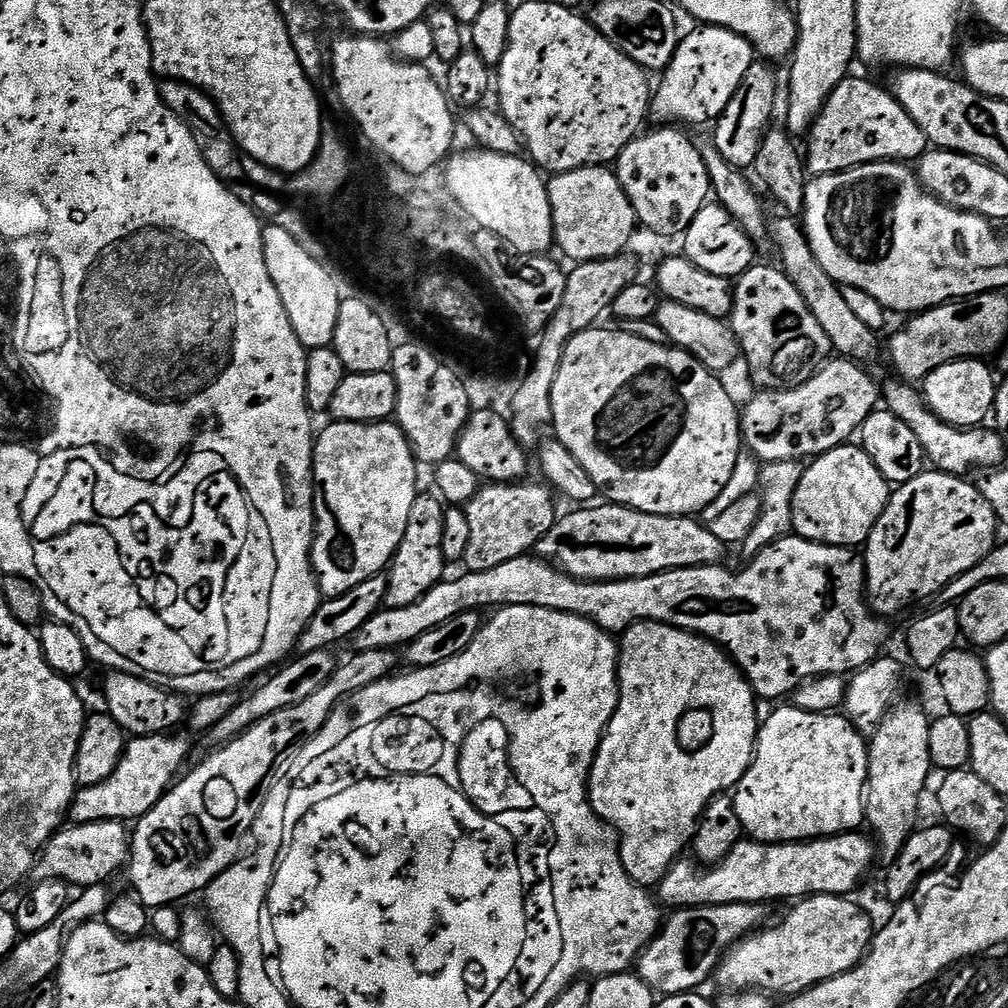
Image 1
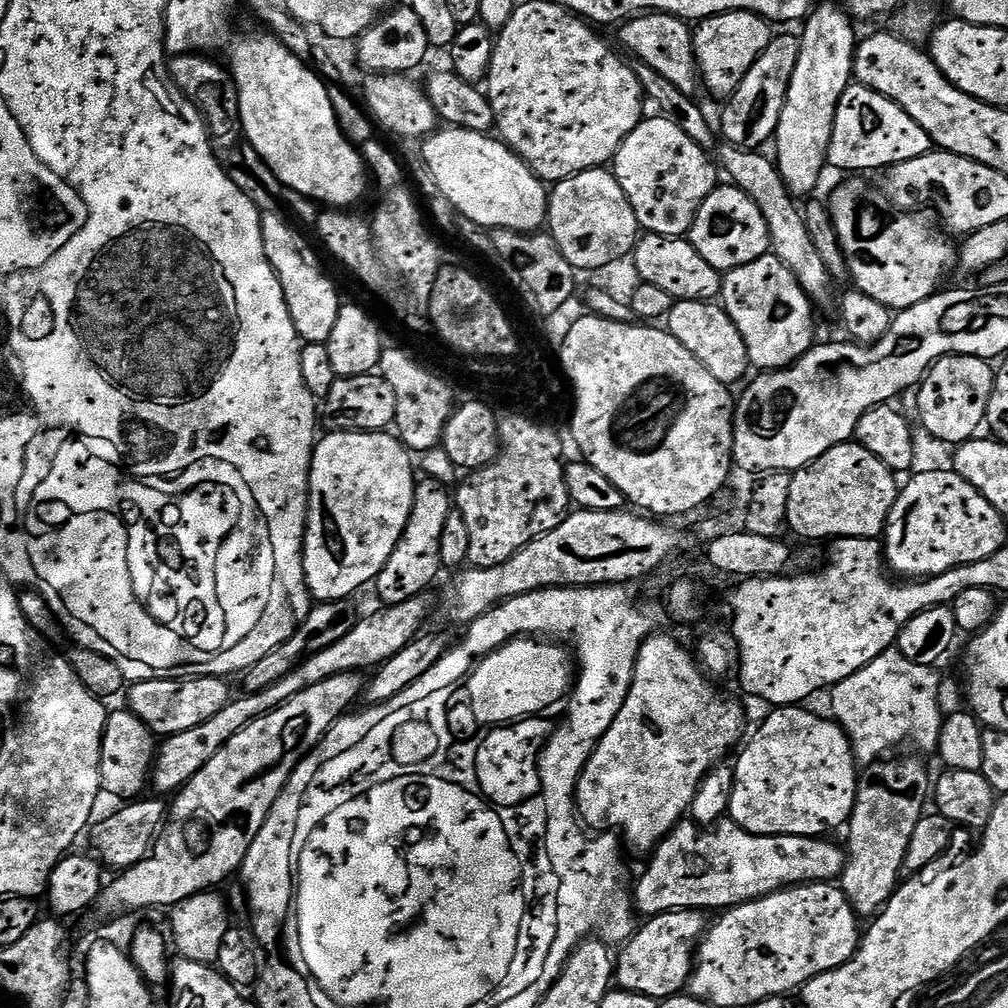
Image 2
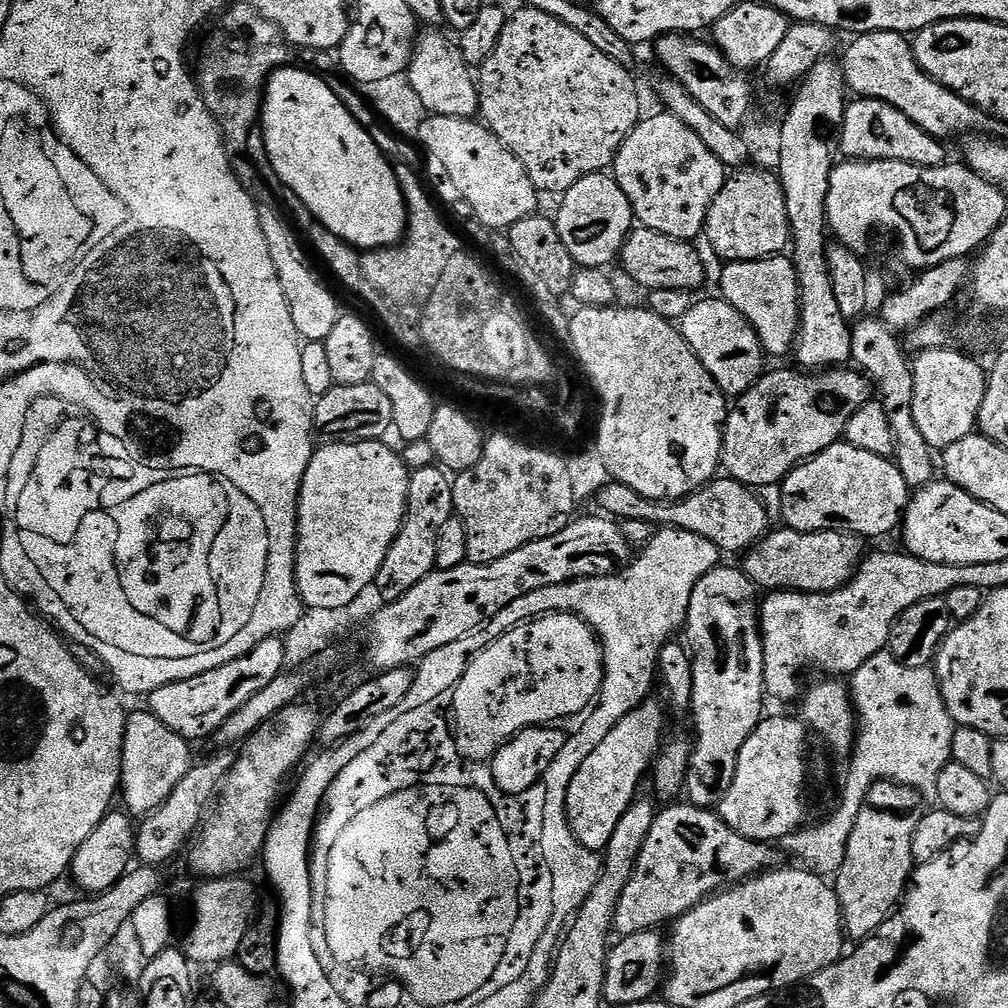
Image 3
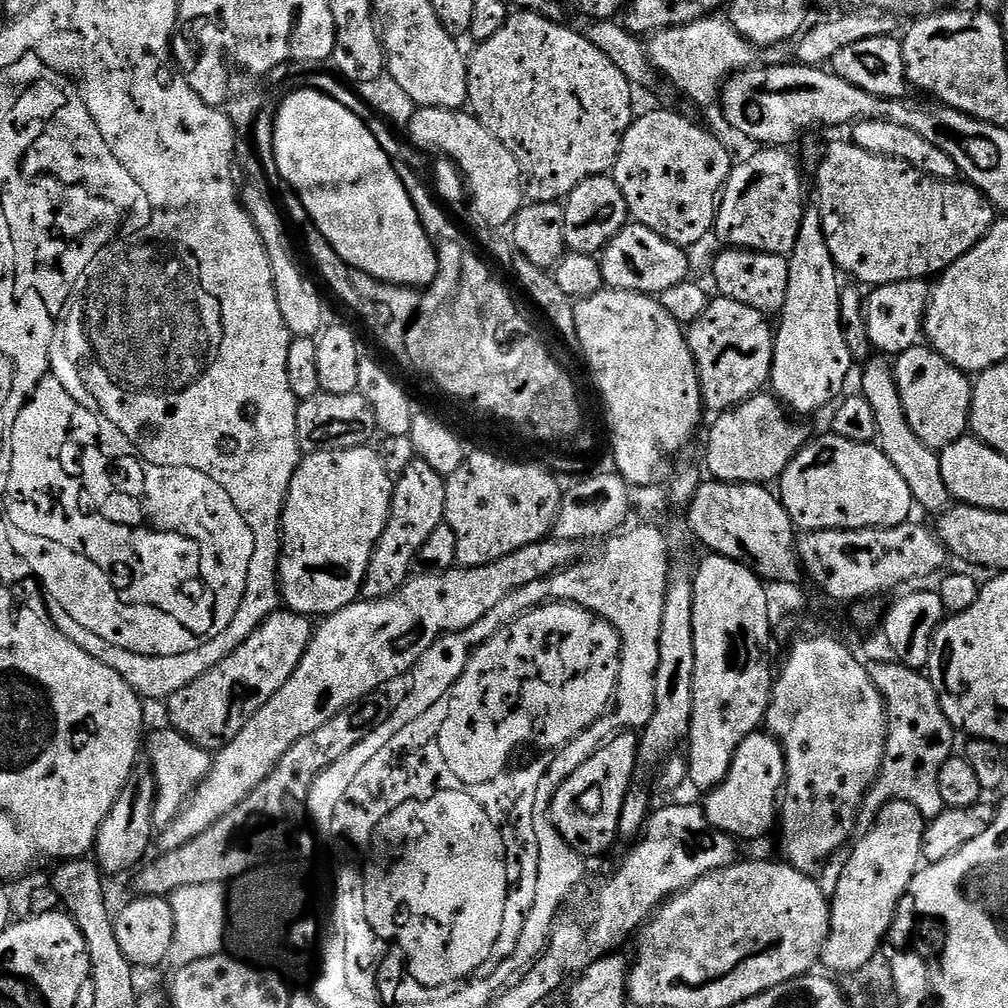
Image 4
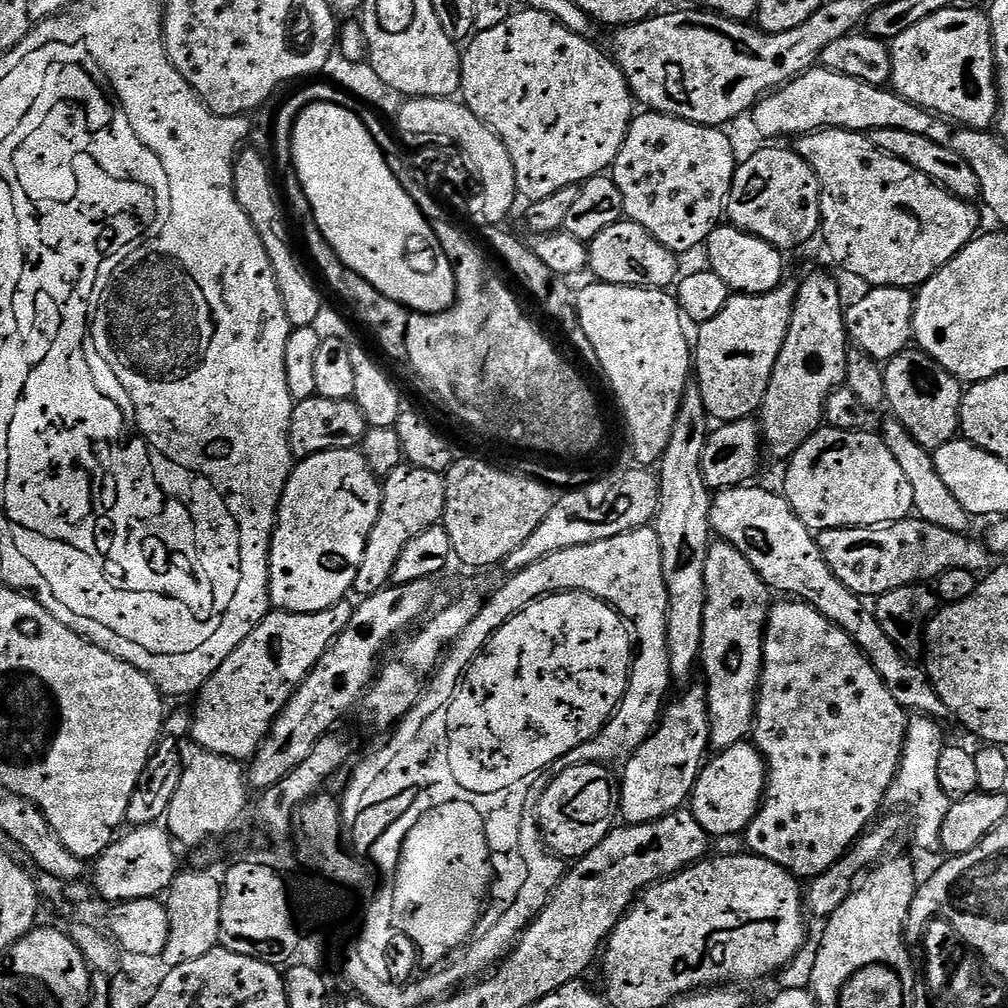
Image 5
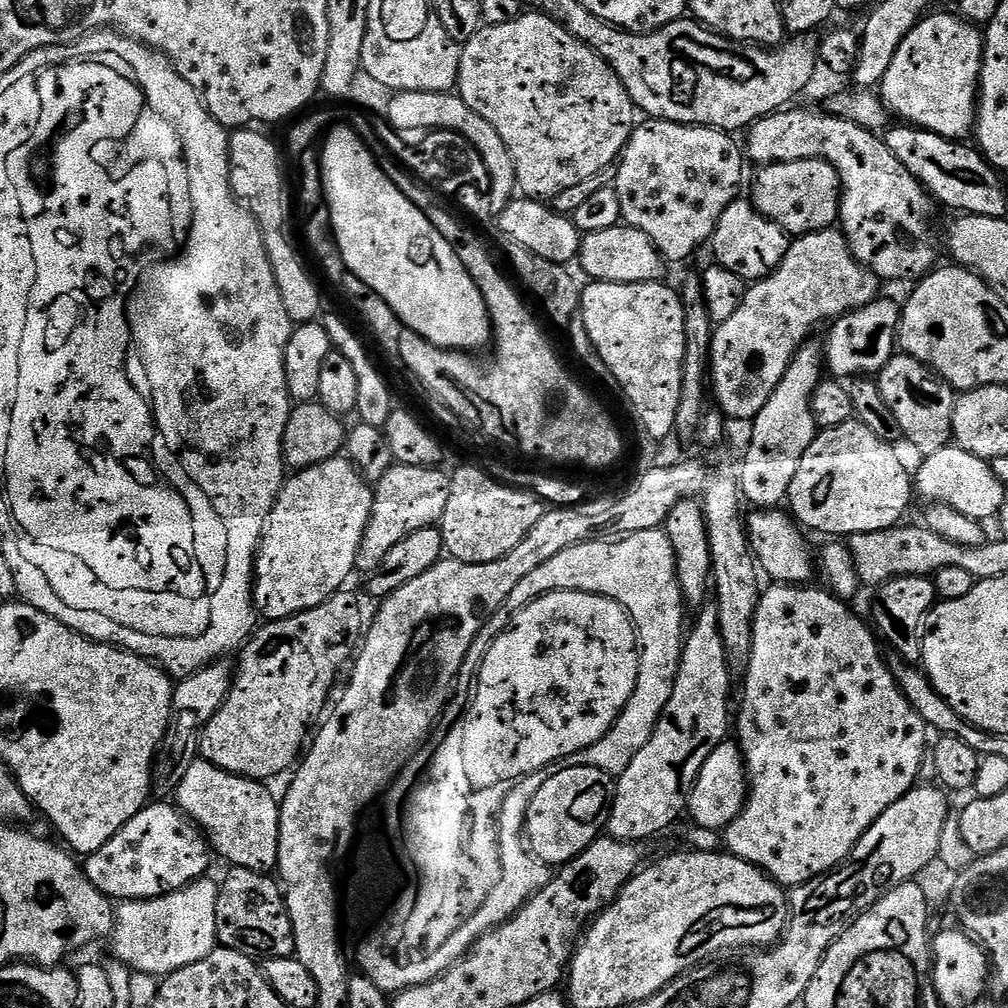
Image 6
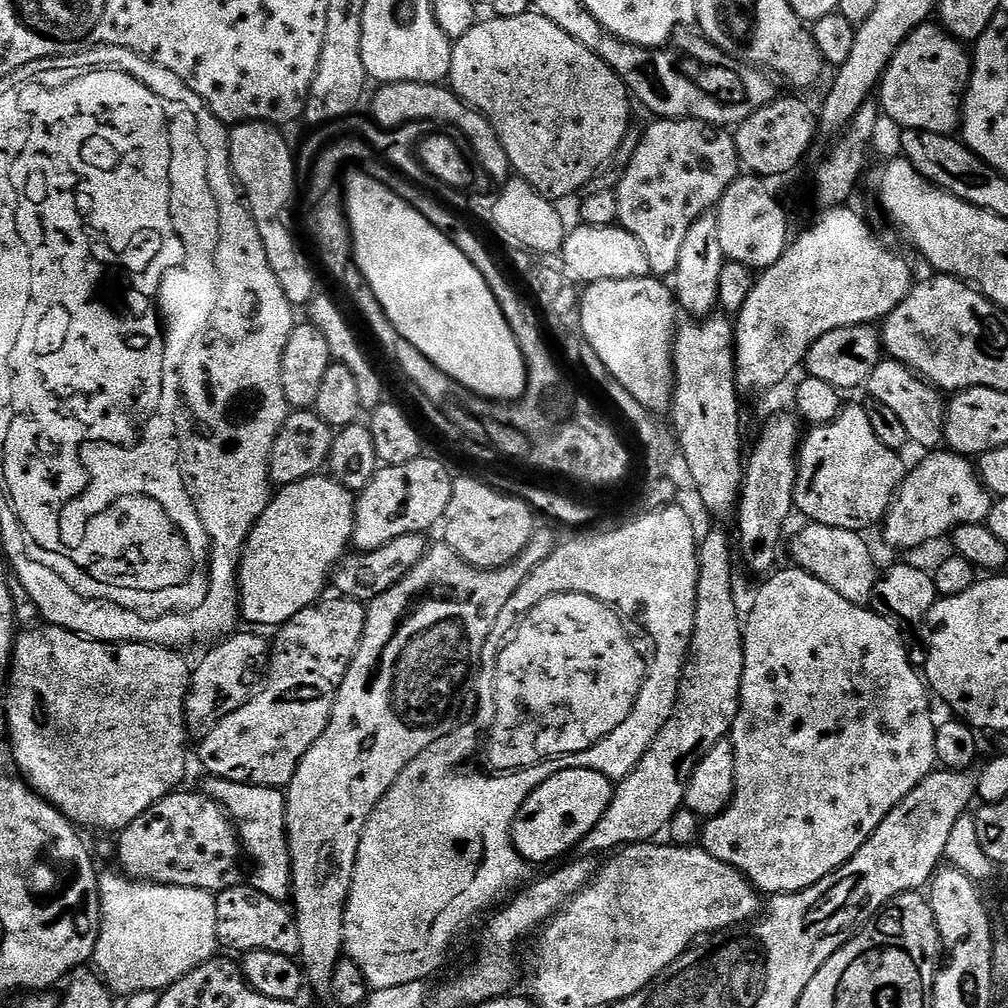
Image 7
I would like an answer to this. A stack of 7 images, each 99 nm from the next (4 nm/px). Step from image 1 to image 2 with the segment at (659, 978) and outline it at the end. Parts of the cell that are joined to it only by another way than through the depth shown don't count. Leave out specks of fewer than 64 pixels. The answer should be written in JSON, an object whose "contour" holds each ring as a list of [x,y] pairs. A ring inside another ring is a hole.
{"contour":[[[683,908],[649,916],[637,927],[636,933],[624,941],[614,960],[614,984],[619,991],[646,994],[657,1002],[669,1000],[685,991],[692,976],[694,957],[704,939],[710,920],[703,911]]]}

